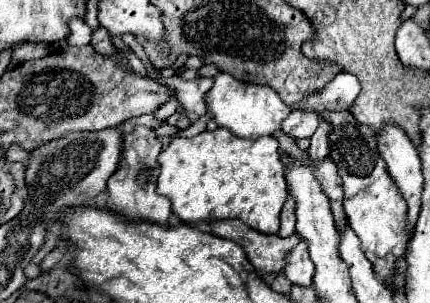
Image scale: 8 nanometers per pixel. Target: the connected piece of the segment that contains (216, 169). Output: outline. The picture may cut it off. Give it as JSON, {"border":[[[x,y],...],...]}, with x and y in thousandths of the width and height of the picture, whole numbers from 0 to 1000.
{"border":[[[505,419],[500,432],[472,432],[458,452],[426,459],[407,452],[388,492],[370,505],[370,591],[365,630],[402,670],[402,703],[426,729],[477,729],[477,723],[565,723],[579,749],[602,769],[644,769],[649,703],[667,663],[667,597],[658,584],[658,538],[649,518],[649,472],[640,452],[612,452],[598,465],[556,459],[537,432]]]}

